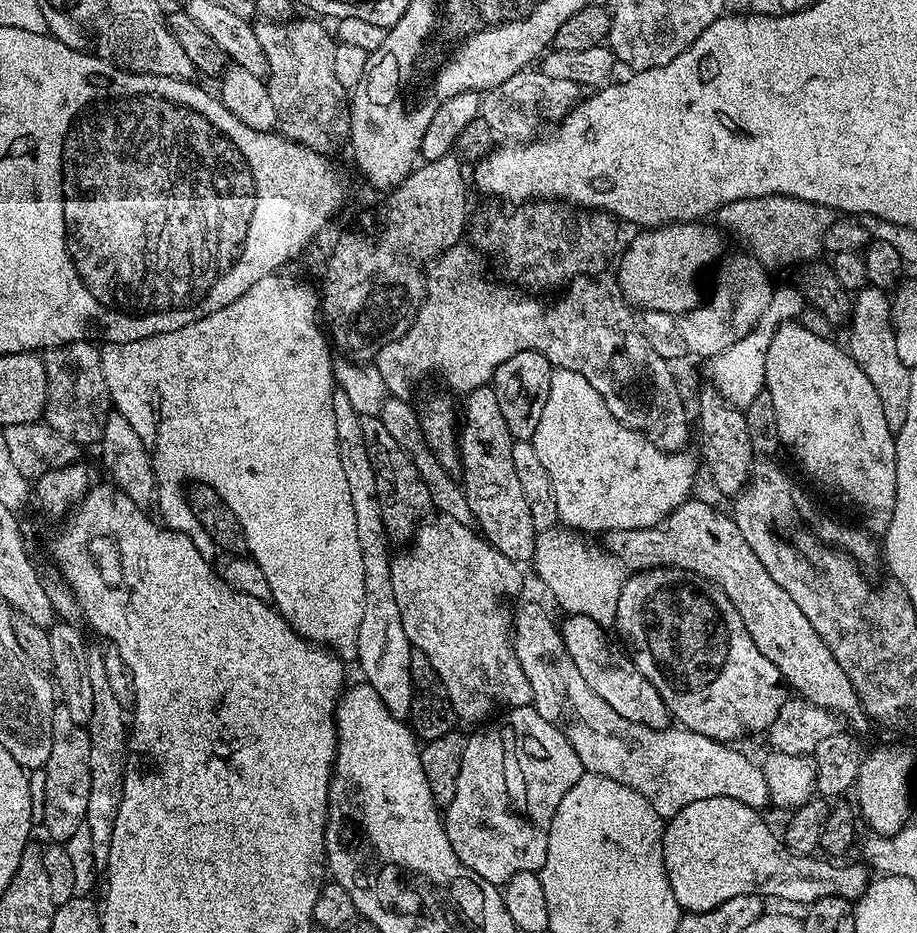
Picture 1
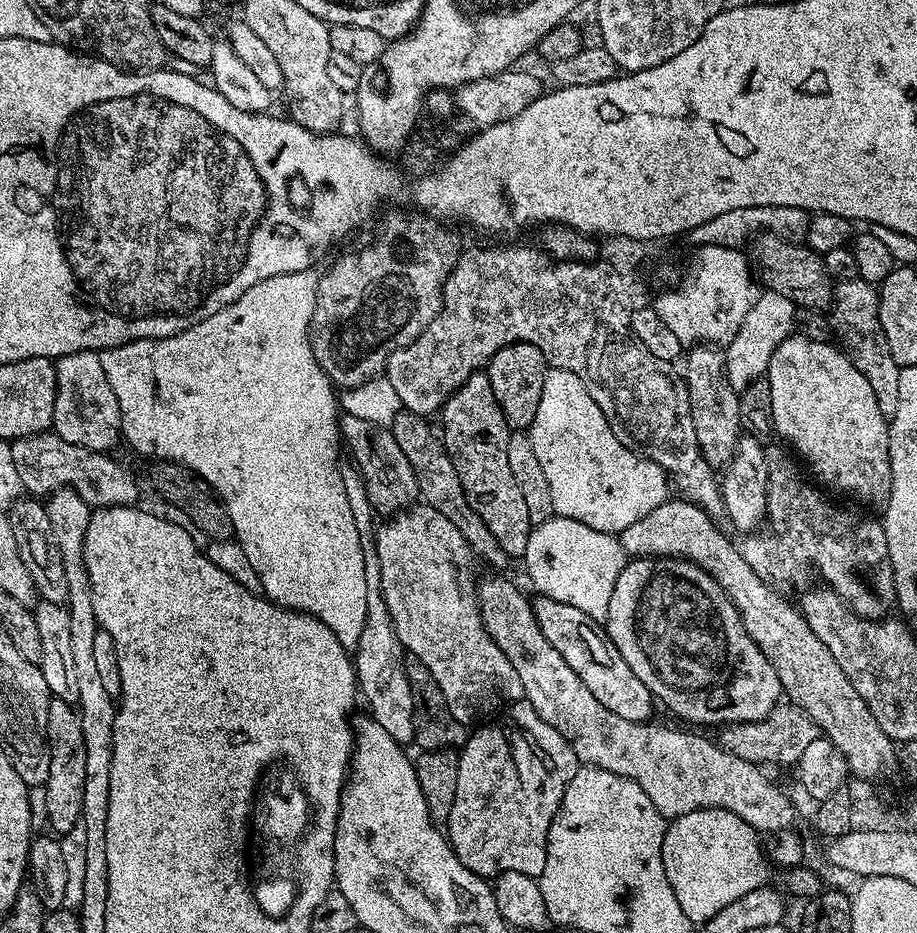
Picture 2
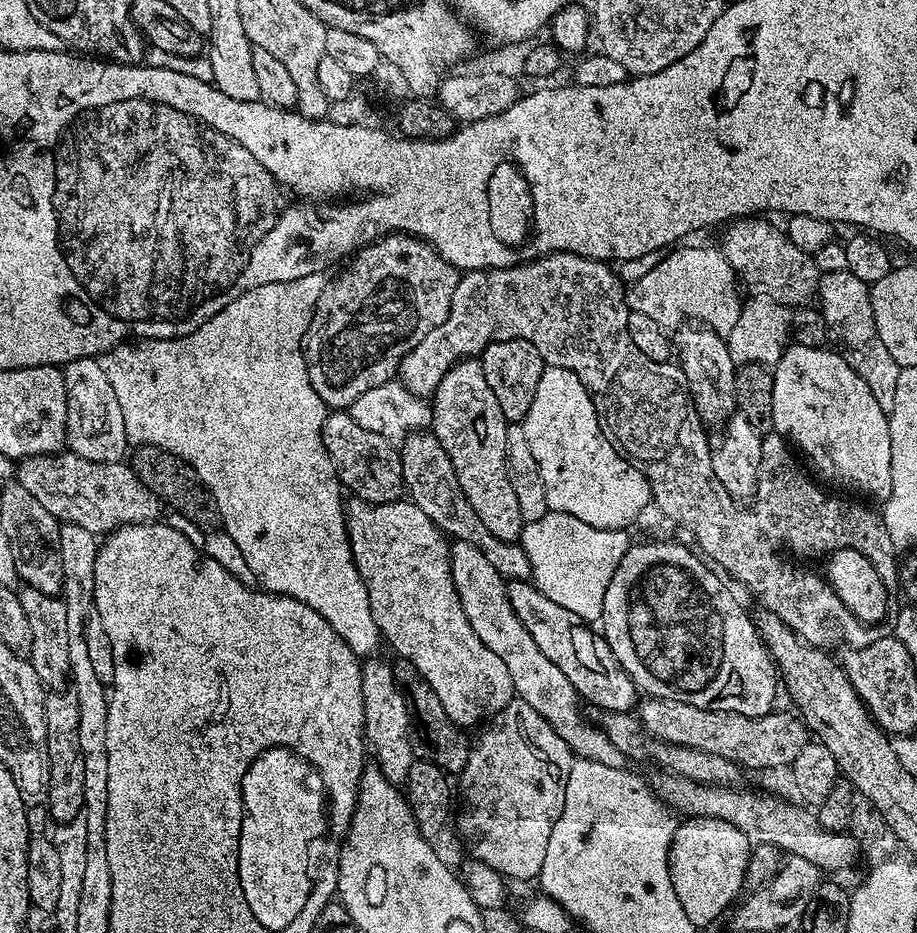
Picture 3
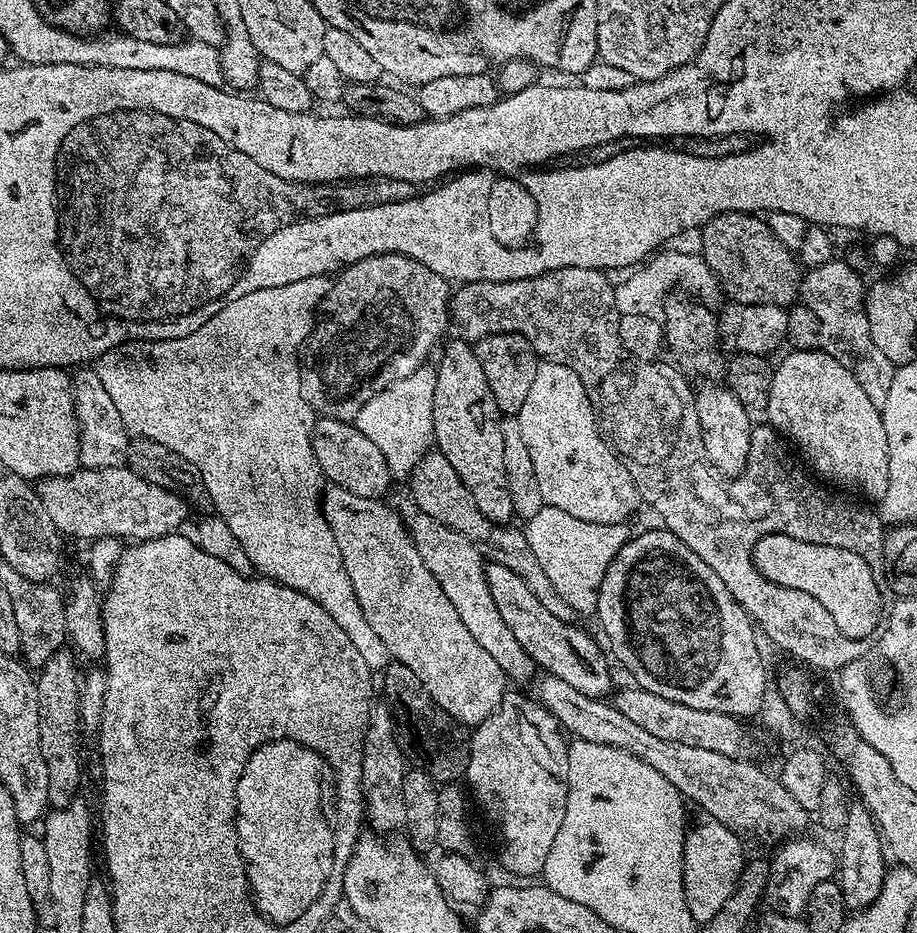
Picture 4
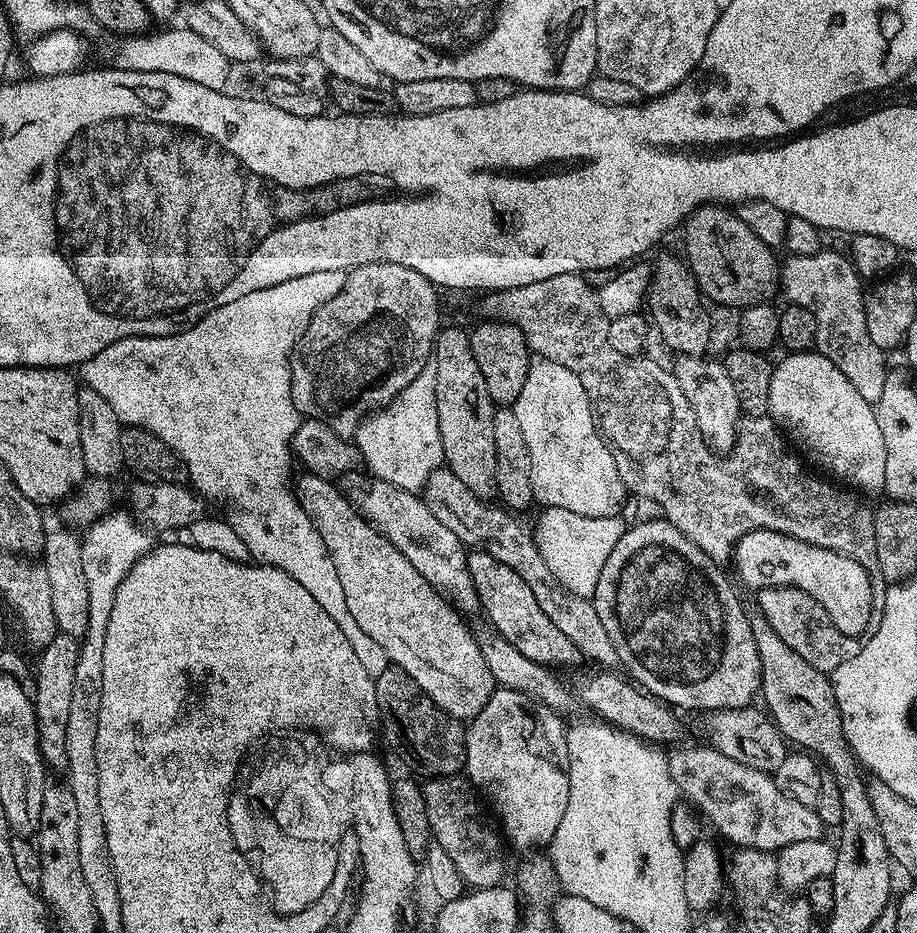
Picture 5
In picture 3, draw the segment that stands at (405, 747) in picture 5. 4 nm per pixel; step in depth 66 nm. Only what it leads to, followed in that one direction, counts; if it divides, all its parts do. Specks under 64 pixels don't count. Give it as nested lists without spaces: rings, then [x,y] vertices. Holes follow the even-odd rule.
[[[396,658],[391,661],[391,665],[396,681],[407,697],[408,707],[411,708],[411,723],[414,725],[414,736],[418,741],[419,759],[433,760],[439,768],[449,774],[463,773],[468,761],[470,740],[460,733],[463,732],[461,725],[455,724],[450,714],[446,714],[442,702],[438,702],[438,694],[430,690],[430,682],[426,682],[422,674],[418,674],[418,670],[410,661]]]

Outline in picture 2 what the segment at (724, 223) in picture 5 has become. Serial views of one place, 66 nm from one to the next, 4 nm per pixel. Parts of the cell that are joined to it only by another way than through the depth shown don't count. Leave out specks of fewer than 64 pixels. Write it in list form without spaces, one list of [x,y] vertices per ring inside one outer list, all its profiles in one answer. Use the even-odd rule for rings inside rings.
[[[767,231],[757,235],[754,242],[756,245],[753,246],[752,252],[750,251],[750,256],[754,261],[759,283],[767,291],[782,294],[802,308],[831,309],[834,281],[826,270],[821,253],[815,252],[803,243],[793,242],[791,239],[784,239]]]

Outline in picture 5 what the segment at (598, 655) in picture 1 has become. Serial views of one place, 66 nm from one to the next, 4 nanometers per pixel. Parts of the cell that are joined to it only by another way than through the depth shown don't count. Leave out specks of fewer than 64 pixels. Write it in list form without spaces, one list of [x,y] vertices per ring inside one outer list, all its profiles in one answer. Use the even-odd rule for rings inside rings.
[[[472,550],[468,554],[468,569],[470,578],[474,578],[474,590],[480,599],[483,613],[488,614],[496,635],[510,642],[514,650],[518,650],[535,664],[545,666],[557,664],[564,668],[567,664],[581,663],[578,646],[574,646],[574,642],[570,642],[570,638],[566,638],[566,634],[562,634],[562,630],[558,630],[558,626],[554,626],[554,622],[550,622],[550,618],[542,614],[542,606],[538,606],[538,598],[530,594],[530,586],[526,586],[522,577],[514,574],[514,570],[506,566],[506,562],[498,562],[498,558],[490,558],[490,554]]]

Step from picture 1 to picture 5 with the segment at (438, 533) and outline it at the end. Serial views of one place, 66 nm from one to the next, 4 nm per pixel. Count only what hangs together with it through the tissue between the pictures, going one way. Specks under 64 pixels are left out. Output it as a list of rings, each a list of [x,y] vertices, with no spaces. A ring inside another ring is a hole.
[[[304,474],[297,484],[295,481],[294,491],[296,501],[312,520],[316,535],[322,538],[333,568],[338,570],[338,582],[342,582],[342,594],[346,594],[346,606],[350,614],[354,614],[354,622],[358,622],[360,629],[366,630],[366,634],[370,634],[370,638],[374,638],[374,642],[386,650],[389,665],[406,670],[406,674],[410,674],[410,678],[414,678],[424,693],[439,708],[446,710],[446,714],[455,720],[470,722],[480,713],[482,706],[490,702],[492,693],[498,687],[490,666],[486,666],[477,637],[472,636],[460,621],[462,618],[457,609],[432,588],[430,582],[426,582],[426,578],[414,570],[414,566],[410,566],[408,559],[353,508],[347,495],[339,487],[336,489],[332,482],[327,476]]]

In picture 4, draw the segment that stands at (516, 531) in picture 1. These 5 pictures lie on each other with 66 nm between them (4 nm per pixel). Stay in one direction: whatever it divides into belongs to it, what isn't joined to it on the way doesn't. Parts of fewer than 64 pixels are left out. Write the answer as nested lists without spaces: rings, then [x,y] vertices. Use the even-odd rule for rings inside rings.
[[[452,338],[448,345],[445,343],[444,357],[441,358],[440,364],[435,365],[437,374],[437,386],[434,387],[434,444],[439,452],[446,458],[446,462],[450,462],[450,466],[454,466],[454,474],[458,474],[458,478],[462,478],[462,486],[466,486],[466,490],[470,490],[470,498],[474,498],[474,506],[478,506],[478,510],[482,510],[482,514],[486,514],[486,518],[492,524],[508,524],[513,519],[512,503],[510,502],[510,490],[506,490],[506,462],[504,461],[504,439],[502,438],[502,414],[498,410],[498,406],[494,402],[494,394],[490,394],[490,382],[486,382],[486,373],[482,371],[482,362],[478,362],[478,354],[475,347],[469,341],[459,338]]]

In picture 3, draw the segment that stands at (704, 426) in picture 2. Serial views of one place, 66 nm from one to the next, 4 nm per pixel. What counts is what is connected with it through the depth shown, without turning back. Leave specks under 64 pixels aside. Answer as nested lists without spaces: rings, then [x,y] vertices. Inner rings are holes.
[[[699,322],[681,324],[675,335],[677,335],[674,336],[675,343],[677,345],[680,343],[678,367],[682,370],[701,424],[705,426],[727,424],[728,417],[736,412],[734,378],[738,367],[730,358],[727,339]]]

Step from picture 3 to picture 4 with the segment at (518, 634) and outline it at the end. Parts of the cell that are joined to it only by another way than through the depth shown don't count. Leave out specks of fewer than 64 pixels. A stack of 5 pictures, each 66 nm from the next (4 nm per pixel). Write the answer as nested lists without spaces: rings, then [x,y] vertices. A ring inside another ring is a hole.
[[[411,502],[405,504],[405,508],[402,508],[402,519],[408,528],[410,538],[416,543],[418,554],[422,554],[422,562],[426,570],[430,570],[434,578],[438,578],[438,586],[442,586],[442,591],[445,592],[446,598],[450,598],[454,610],[458,610],[458,618],[462,618],[466,630],[470,630],[474,642],[478,642],[478,646],[482,646],[482,650],[486,650],[486,654],[490,654],[490,658],[494,658],[494,662],[502,666],[504,675],[509,681],[530,679],[532,672],[534,673],[532,659],[528,657],[528,652],[518,642],[518,638],[514,638],[513,631],[510,630],[510,626],[506,626],[506,622],[502,620],[502,614],[498,612],[498,606],[494,604],[494,598],[490,594],[490,586],[486,582],[484,573],[486,567],[484,555],[474,546],[474,542],[470,542],[470,538],[452,532],[450,526],[442,526],[442,522],[430,518],[430,514],[426,514],[415,504]]]

